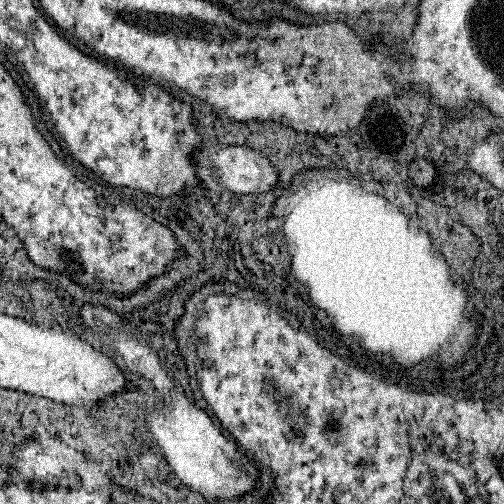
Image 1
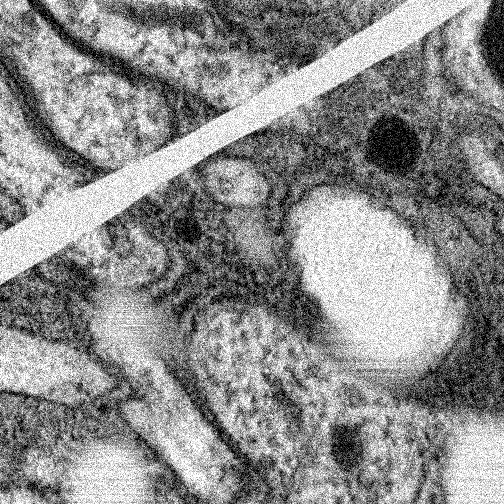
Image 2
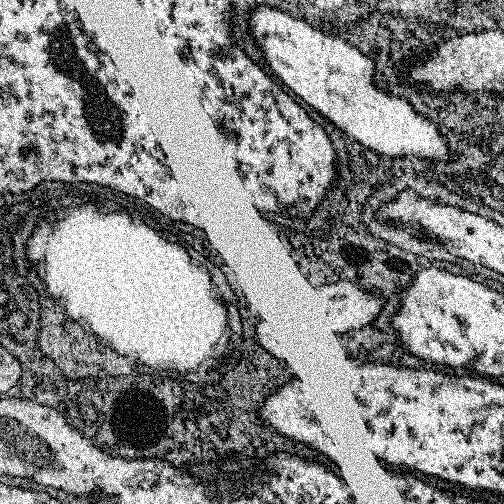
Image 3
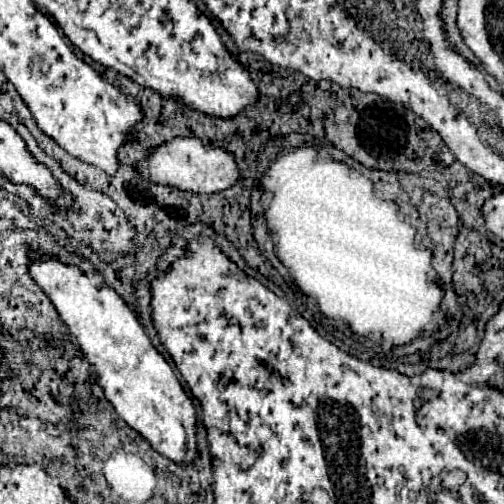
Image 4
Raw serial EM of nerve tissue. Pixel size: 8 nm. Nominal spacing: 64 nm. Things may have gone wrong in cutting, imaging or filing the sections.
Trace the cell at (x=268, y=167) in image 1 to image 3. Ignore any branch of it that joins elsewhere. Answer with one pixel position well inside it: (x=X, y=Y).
(x=343, y=306)

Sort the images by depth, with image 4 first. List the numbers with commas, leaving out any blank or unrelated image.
4, 3, 2, 1

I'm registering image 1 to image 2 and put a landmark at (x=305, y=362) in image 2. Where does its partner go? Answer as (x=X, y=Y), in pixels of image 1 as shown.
(x=296, y=347)

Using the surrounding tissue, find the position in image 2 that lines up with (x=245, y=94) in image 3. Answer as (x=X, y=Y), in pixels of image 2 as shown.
(x=247, y=416)

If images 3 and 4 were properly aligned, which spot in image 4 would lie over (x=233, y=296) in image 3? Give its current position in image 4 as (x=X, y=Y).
(x=258, y=221)

